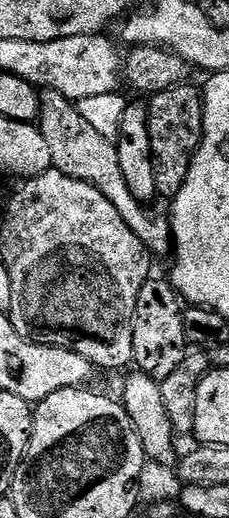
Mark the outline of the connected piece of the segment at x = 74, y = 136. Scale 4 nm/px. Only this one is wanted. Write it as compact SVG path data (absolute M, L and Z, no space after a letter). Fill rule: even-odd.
M52 91L40 94L41 112L39 128L43 139L47 139L47 147L51 151L52 168L76 181L86 181L102 193L116 209L124 210L125 201L130 200L129 188L123 179L123 171L119 171L119 155L117 146L110 138L99 135L91 123L81 118L77 106L63 95Z

